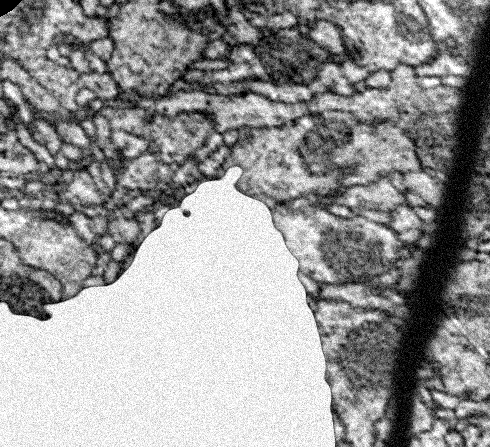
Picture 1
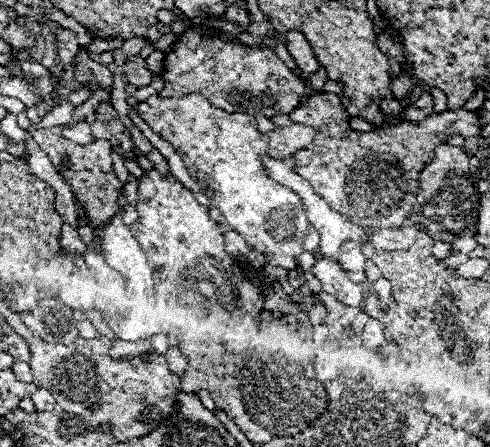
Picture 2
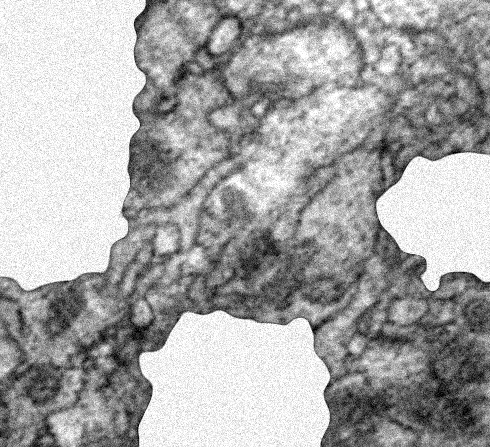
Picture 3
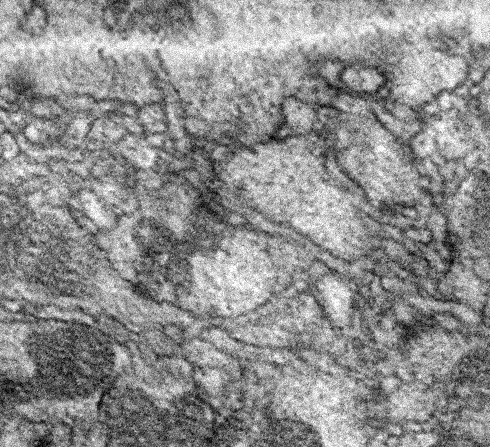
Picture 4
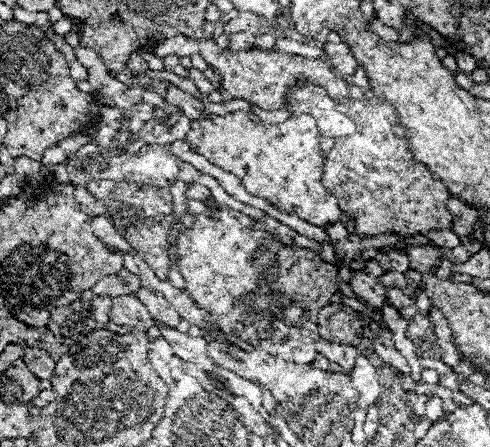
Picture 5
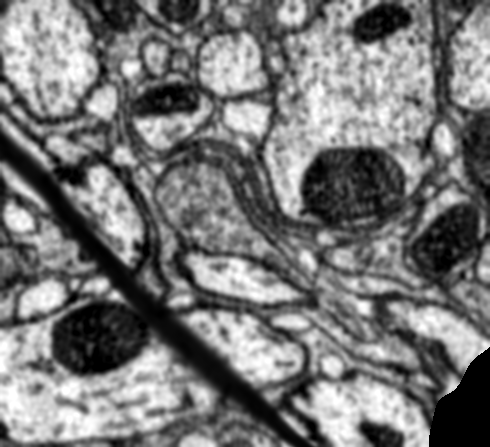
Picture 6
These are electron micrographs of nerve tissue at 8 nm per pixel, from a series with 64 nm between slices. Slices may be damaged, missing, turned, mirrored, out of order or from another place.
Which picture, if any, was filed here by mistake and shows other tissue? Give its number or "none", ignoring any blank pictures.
6

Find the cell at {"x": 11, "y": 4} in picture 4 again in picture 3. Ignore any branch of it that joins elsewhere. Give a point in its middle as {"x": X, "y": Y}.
{"x": 2, "y": 355}

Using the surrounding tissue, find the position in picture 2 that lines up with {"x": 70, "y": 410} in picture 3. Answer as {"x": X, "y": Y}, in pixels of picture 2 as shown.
{"x": 459, "y": 437}

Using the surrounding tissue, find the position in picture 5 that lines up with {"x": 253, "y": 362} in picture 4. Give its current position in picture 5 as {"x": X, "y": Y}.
{"x": 129, "y": 269}

